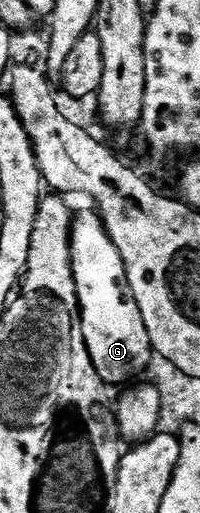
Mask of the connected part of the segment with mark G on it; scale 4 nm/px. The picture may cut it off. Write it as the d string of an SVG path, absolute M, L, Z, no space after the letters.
M90 211L80 216L78 213L71 226L71 269L79 299L79 325L83 327L83 341L104 385L126 385L142 377L151 365L151 339L127 284L121 254L117 254L117 246L113 246L98 211Z

